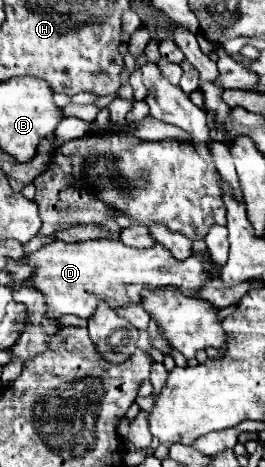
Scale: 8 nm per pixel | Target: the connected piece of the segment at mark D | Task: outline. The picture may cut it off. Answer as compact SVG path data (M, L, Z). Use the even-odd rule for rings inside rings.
M98 239L84 243L54 241L32 255L24 255L22 261L26 261L30 267L38 267L38 271L26 283L44 291L48 305L46 315L54 319L72 313L88 319L94 313L98 301L106 301L108 305L112 305L112 309L132 303L140 305L142 289L172 285L178 287L182 293L194 295L204 283L212 281L218 275L216 271L222 269L208 253L192 253L188 259L178 261L160 243L136 249L116 239ZM204 265L210 265L210 271L204 271Z

